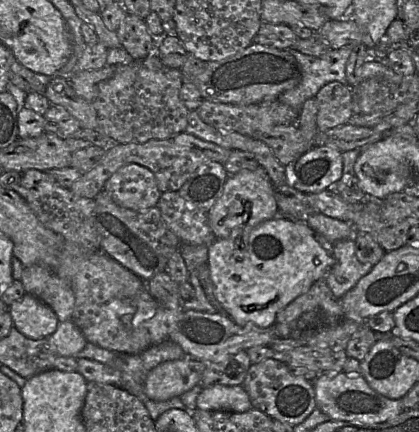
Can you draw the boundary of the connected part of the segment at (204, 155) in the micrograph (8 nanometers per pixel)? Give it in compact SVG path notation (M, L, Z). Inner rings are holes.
M186 132L143 143L110 143L95 166L82 173L69 189L79 197L94 199L114 172L124 165L135 163L148 168L154 174L160 191L178 191L200 165L209 161L224 163L231 151Z

